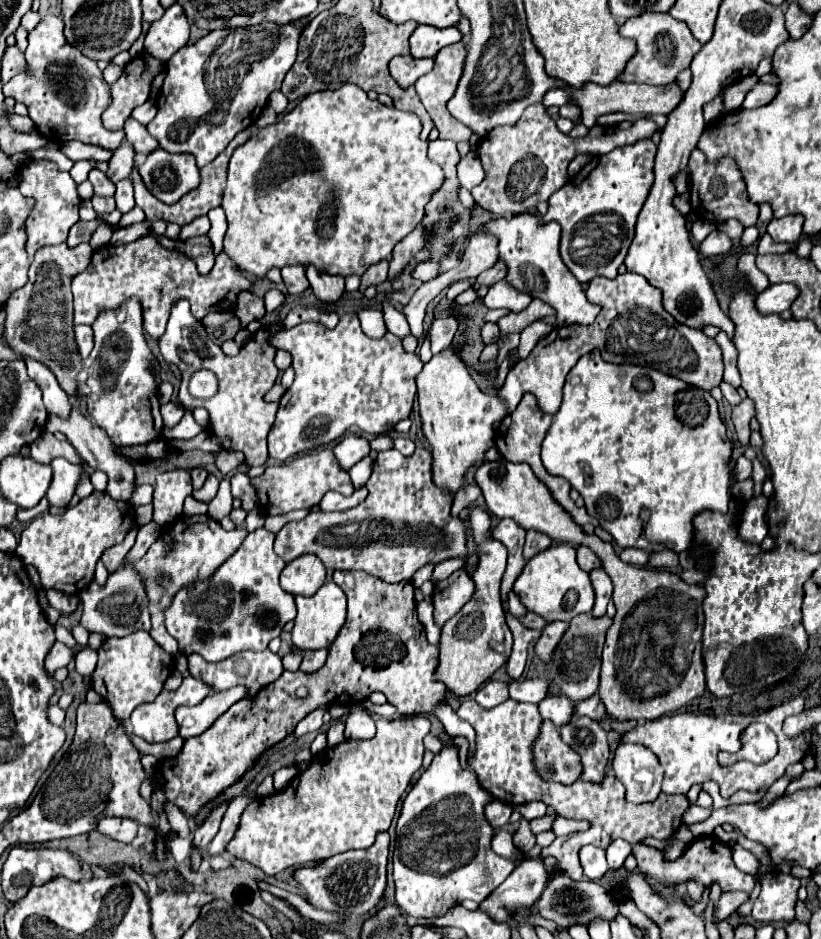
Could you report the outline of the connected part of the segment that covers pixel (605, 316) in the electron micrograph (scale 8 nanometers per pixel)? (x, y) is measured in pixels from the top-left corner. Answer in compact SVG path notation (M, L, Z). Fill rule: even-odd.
M626 272L618 278L596 278L590 282L586 296L592 304L600 306L600 314L588 326L568 324L554 328L544 340L536 344L528 358L520 360L506 376L504 386L498 390L500 400L506 402L508 412L512 412L524 392L532 392L538 400L538 408L546 414L556 414L562 402L562 386L570 368L580 356L600 350L602 358L612 364L638 364L646 368L656 368L664 374L676 376L692 386L710 390L722 380L722 352L720 346L708 338L702 330L688 328L676 322L670 312L664 312L662 296L658 288L652 288L648 280L640 274ZM630 334L640 342L640 350L628 344Z

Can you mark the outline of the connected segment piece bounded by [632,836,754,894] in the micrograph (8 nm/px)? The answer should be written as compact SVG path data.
M700 836L700 838L696 838L694 842L690 842L686 846L686 850L676 860L666 860L664 850L644 846L644 844L636 844L632 848L632 854L634 854L636 862L638 862L638 870L644 872L646 878L654 878L664 886L678 886L678 884L698 882L704 888L712 888L714 884L718 884L722 892L740 890L740 892L748 892L748 894L754 888L754 878L750 874L740 872L734 866L732 848L726 842L722 842L718 836Z

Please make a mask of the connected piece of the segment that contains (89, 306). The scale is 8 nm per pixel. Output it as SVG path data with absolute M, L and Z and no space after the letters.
M142 236L128 244L106 244L92 254L92 262L86 272L80 272L72 280L74 294L74 326L92 324L96 316L104 310L120 308L120 304L136 298L142 304L144 332L152 340L164 336L164 324L168 322L172 304L176 300L188 300L192 314L202 320L214 310L232 310L236 306L236 294L250 288L250 280L244 278L234 262L220 252L215 264L207 275L198 274L196 264L176 250L160 246L152 236Z

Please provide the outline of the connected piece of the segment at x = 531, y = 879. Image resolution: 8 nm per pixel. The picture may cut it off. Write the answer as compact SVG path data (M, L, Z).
M524 860L514 872L500 884L478 910L488 914L494 922L512 922L514 912L520 908L530 908L542 894L550 872L540 860Z

